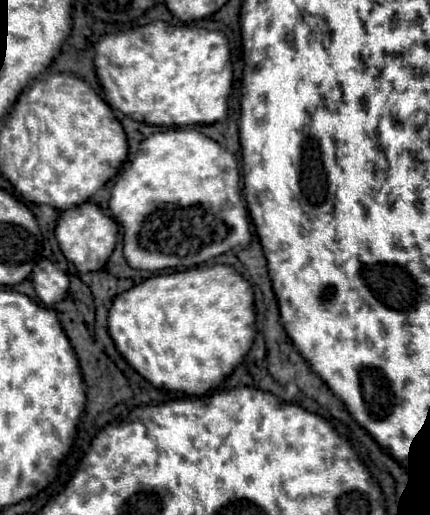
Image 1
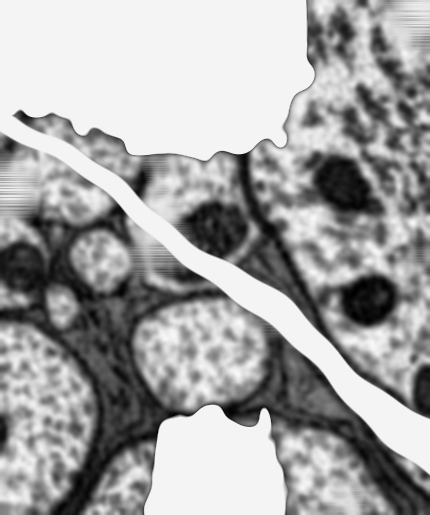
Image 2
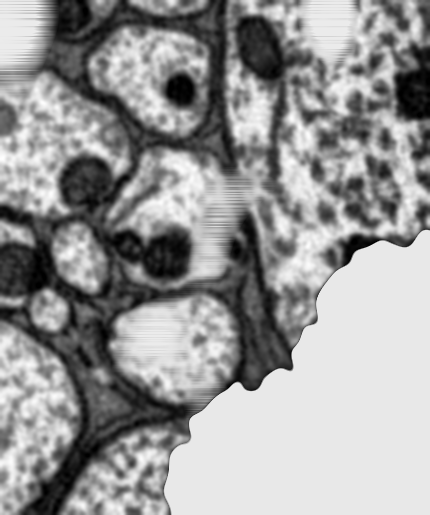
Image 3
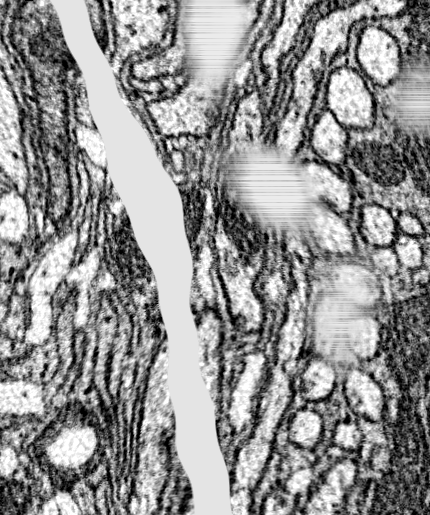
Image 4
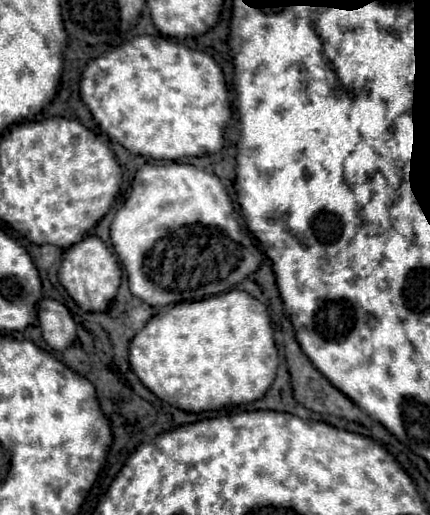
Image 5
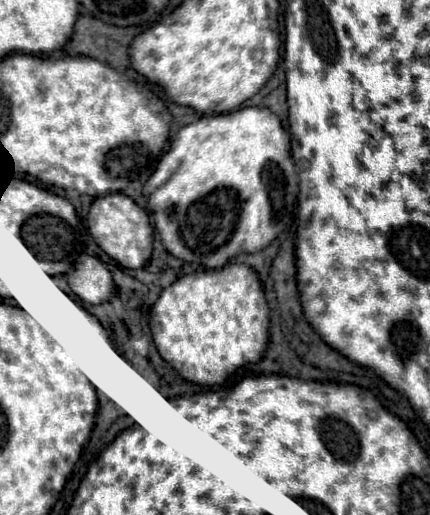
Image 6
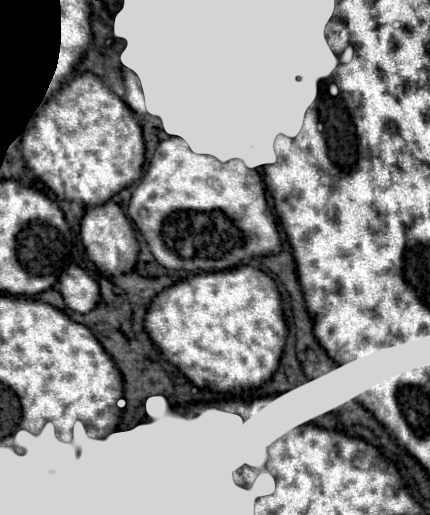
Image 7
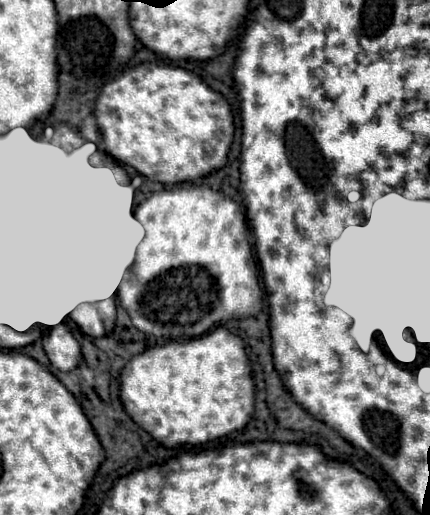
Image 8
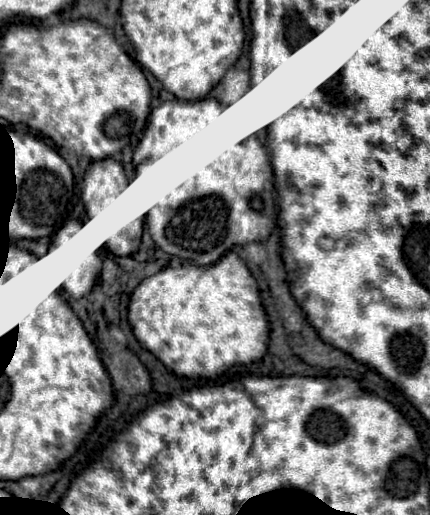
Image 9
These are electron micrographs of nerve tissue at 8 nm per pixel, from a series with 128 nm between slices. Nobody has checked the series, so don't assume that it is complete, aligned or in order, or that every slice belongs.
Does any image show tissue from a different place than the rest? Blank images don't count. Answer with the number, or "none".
4

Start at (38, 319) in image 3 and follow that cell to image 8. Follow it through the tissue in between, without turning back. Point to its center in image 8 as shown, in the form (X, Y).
(63, 350)

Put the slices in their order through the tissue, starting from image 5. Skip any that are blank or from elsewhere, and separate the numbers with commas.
5, 2, 1, 7, 8, 9, 6, 3

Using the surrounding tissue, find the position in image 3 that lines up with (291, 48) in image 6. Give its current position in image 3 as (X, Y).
(234, 92)

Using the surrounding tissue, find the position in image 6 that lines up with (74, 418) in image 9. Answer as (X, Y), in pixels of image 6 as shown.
(68, 456)

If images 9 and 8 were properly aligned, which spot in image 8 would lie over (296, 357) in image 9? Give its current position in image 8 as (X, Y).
(273, 421)

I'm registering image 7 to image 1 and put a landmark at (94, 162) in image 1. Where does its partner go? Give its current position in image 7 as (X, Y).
(118, 161)

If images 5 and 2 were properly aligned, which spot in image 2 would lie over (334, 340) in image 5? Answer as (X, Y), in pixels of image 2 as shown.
(369, 327)

